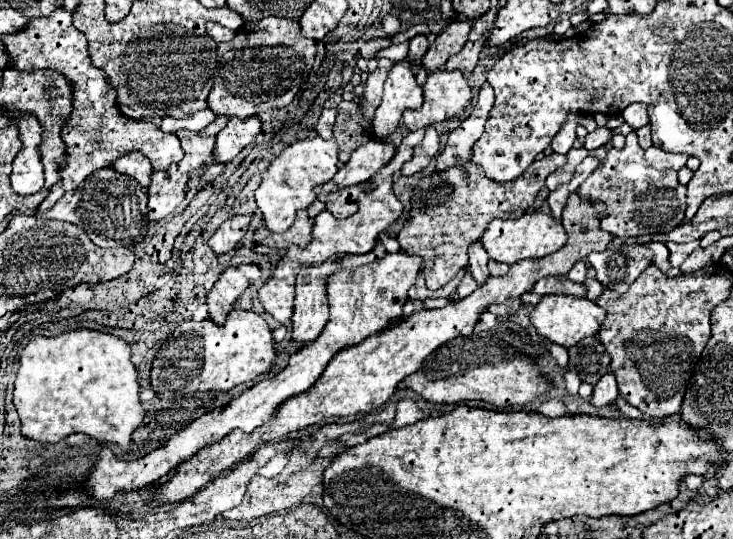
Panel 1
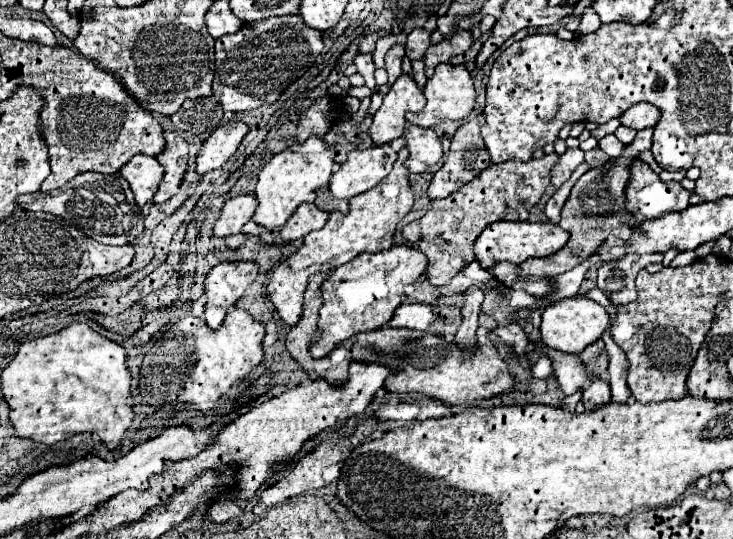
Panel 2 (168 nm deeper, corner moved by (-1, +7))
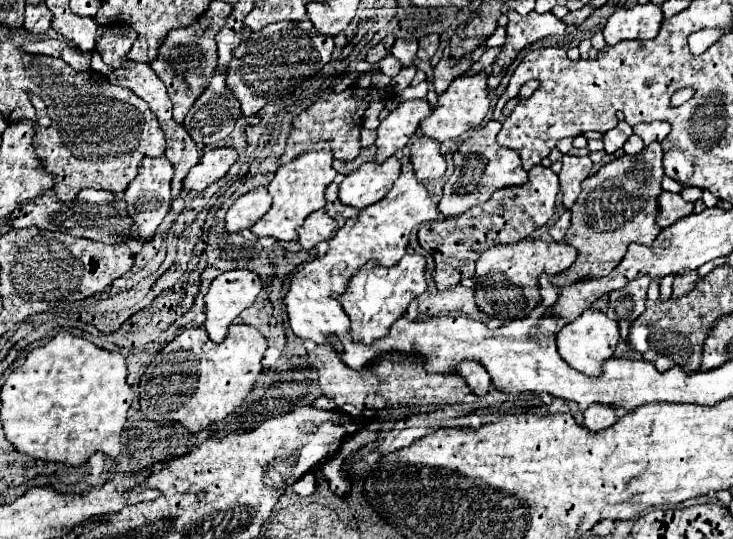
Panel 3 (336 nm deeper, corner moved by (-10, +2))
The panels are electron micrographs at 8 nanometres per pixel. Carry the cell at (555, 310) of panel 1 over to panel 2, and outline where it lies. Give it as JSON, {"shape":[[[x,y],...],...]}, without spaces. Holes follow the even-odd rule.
{"shape":[[[575,296],[567,298],[561,304],[551,304],[551,308],[543,310],[543,320],[541,320],[541,340],[559,352],[565,354],[579,354],[593,342],[601,338],[601,334],[609,326],[609,314],[603,306],[593,302],[587,296]]]}

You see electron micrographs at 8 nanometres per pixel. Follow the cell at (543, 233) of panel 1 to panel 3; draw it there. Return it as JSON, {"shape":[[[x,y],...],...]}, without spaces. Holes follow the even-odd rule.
{"shape":[[[524,239],[514,245],[494,245],[486,249],[476,263],[476,305],[488,313],[490,317],[500,319],[518,319],[526,317],[536,303],[540,301],[538,291],[538,275],[548,273],[556,275],[564,269],[568,269],[576,261],[576,249],[568,243],[556,243],[556,241],[542,241],[542,239]],[[524,287],[526,291],[520,291]]]}

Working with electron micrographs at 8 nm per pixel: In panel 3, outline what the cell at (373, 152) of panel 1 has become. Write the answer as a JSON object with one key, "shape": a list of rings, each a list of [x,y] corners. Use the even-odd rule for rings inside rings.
{"shape":[[[392,155],[384,163],[368,161],[358,171],[344,177],[340,183],[338,197],[344,205],[364,209],[380,201],[394,185],[400,175],[400,161]]]}

